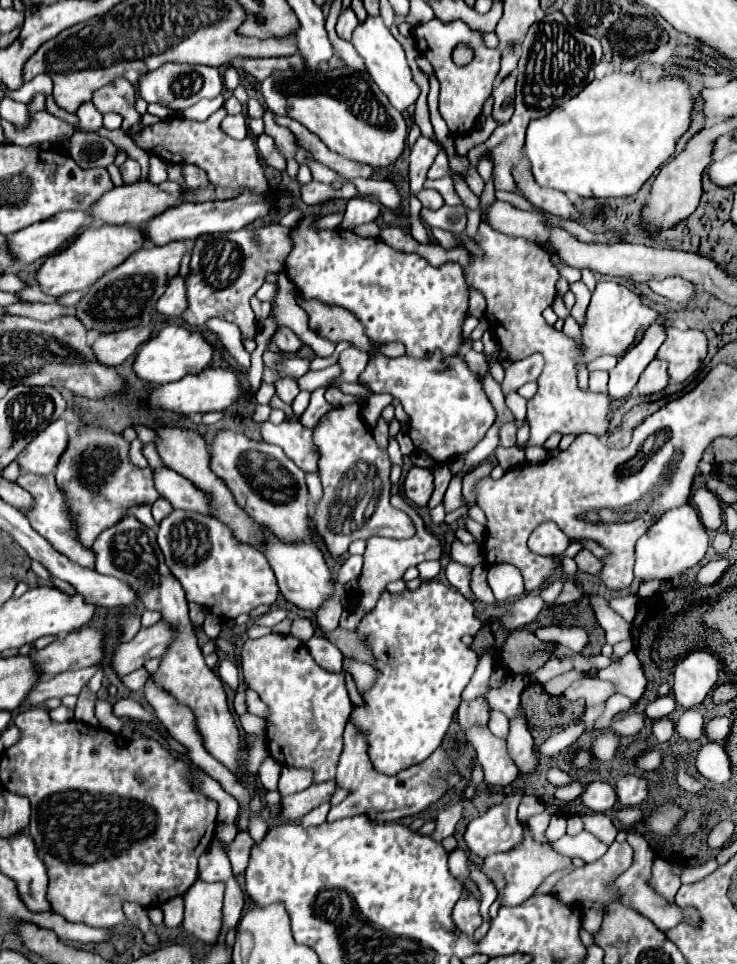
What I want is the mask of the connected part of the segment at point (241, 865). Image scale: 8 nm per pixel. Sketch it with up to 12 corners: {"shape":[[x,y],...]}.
{"shape":[[239,832],[227,846],[233,876],[239,878],[249,860],[253,838]]}

